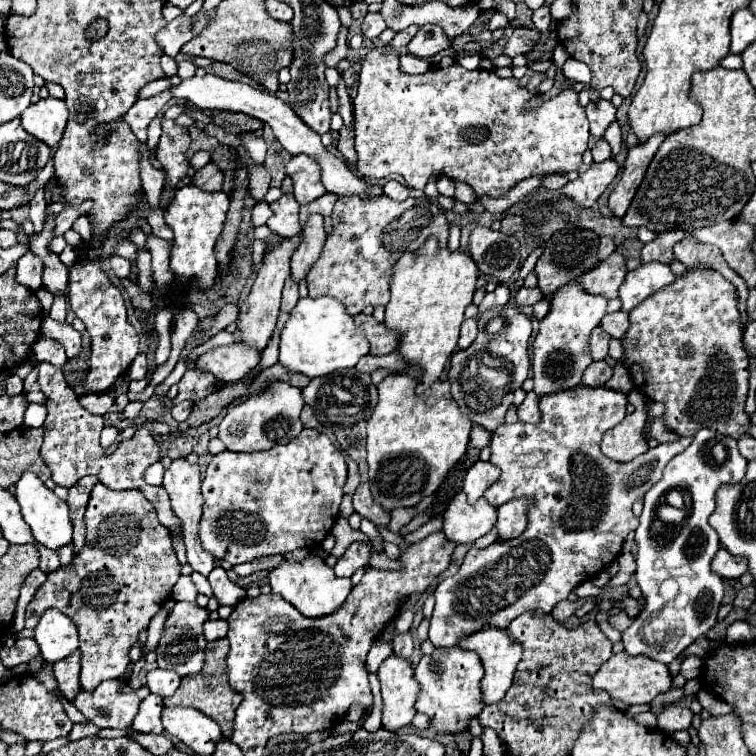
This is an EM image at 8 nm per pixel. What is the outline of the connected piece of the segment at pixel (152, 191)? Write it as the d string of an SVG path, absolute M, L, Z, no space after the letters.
M141 144L141 152L143 152L143 160L141 160L141 180L143 180L143 190L145 190L145 196L147 196L147 204L151 208L161 208L159 196L161 196L161 190L163 190L165 176L163 176L161 170L157 170L157 168L151 166L147 146Z

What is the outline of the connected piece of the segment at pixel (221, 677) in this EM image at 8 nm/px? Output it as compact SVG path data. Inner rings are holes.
M221 638L215 642L209 642L207 650L205 650L205 664L203 670L199 674L193 676L185 676L181 680L181 686L177 688L177 692L169 698L165 698L165 706L175 708L175 706L191 706L201 710L203 714L207 714L209 718L213 718L219 726L225 738L231 738L231 728L233 728L233 718L235 718L235 708L241 704L241 698L235 690L231 690L231 686L227 684L227 666L225 666L225 658L229 652L229 640Z

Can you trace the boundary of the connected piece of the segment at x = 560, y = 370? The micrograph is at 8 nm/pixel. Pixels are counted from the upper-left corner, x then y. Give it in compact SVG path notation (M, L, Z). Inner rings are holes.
M579 282L559 288L551 298L551 310L541 320L537 338L533 340L533 392L537 396L553 394L581 384L583 370L593 362L591 352L587 352L587 340L601 318L607 314L607 298L593 296L581 288Z

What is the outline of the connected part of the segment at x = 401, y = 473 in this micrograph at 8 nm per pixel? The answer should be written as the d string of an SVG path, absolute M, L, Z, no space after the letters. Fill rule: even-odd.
M391 374L385 380L377 384L379 390L379 402L373 410L371 420L367 422L367 462L369 462L369 482L371 482L371 494L373 500L383 506L385 510L393 510L399 506L415 506L425 496L433 494L447 472L459 462L459 458L465 454L469 444L469 432L471 432L471 420L459 412L459 406L455 404L449 382L437 380L435 386L427 394L415 394L417 388L415 378L407 374Z

